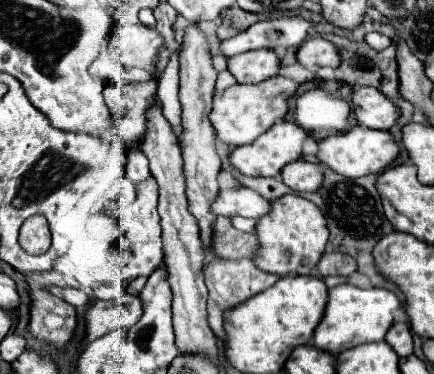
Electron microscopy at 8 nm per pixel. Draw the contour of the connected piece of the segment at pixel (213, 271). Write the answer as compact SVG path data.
M215 260L209 266L205 266L205 284L209 288L209 298L207 298L207 312L209 312L209 326L213 330L213 334L219 340L225 340L225 330L223 330L223 314L235 306L239 306L241 302L249 300L251 296L271 288L281 276L275 274L267 274L259 268L255 268L253 260Z

